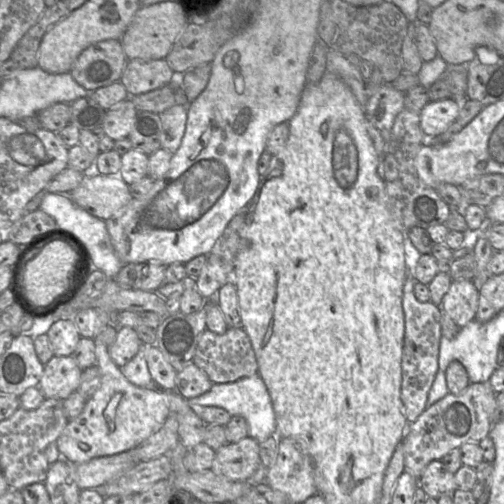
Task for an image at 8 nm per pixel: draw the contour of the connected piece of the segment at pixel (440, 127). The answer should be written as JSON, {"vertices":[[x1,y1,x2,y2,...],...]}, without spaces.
{"vertices":[[447,98,428,102,420,111,420,128,426,139,437,138,457,120,462,101]]}

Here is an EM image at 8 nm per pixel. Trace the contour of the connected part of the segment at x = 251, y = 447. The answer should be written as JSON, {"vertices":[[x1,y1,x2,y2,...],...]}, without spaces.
{"vertices":[[247,436,217,450,210,470,232,481,249,481,260,465,259,443]]}

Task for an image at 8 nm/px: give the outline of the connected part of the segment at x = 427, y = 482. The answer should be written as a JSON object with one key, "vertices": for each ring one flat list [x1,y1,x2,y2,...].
{"vertices":[[433,460,426,466,418,479,418,484,427,497,435,499,444,494,452,495,458,488,454,474,440,460]]}

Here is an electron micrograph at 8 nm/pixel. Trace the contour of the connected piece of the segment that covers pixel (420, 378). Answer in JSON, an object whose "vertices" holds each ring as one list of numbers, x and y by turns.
{"vertices":[[408,274,403,287,403,311,405,317,405,333,401,359,402,383,401,400,405,408,405,416,413,423,427,408,427,398,438,371,438,356,441,331,442,308,429,302,417,300,414,292,416,280]]}

